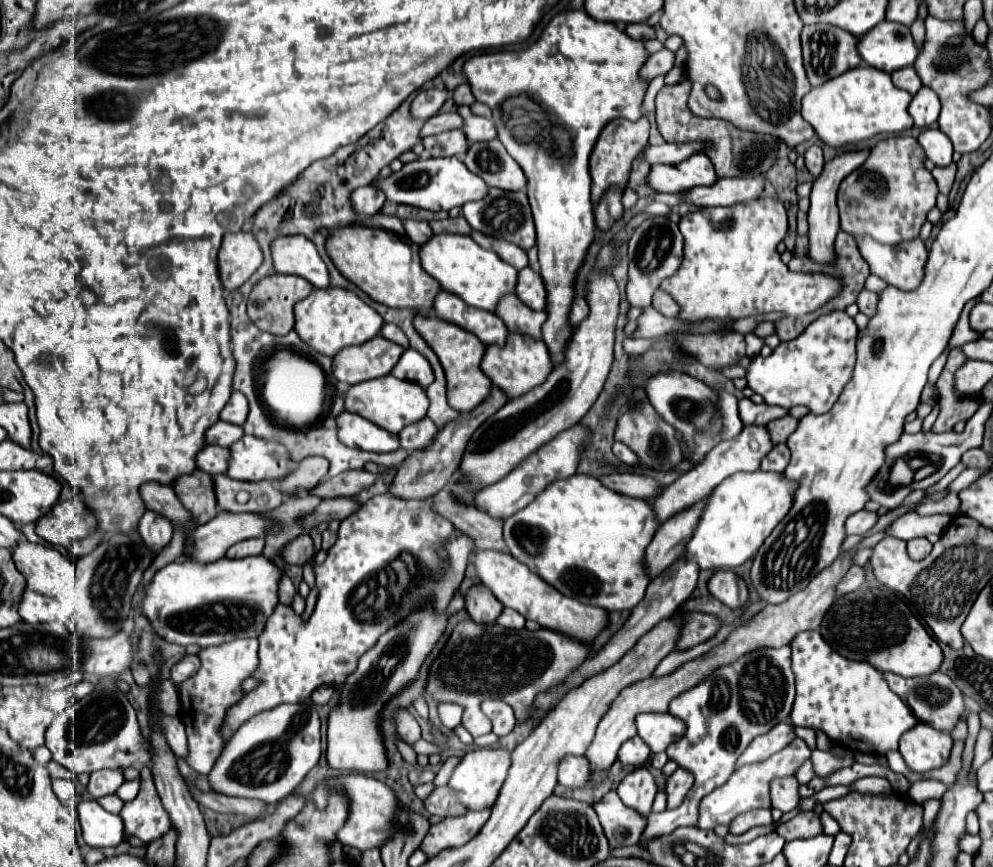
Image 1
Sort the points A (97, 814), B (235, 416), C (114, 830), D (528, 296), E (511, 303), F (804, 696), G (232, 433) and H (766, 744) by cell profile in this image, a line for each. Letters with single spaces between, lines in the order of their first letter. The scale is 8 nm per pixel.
A C
B
D
E
F
G
H

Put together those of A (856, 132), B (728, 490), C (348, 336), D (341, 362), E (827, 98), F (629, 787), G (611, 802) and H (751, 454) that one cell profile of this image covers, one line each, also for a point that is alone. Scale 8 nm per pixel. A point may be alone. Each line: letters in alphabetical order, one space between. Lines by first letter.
A E
B
C
D
F
G
H

